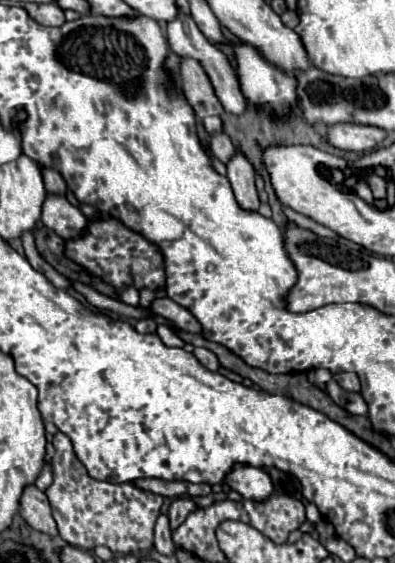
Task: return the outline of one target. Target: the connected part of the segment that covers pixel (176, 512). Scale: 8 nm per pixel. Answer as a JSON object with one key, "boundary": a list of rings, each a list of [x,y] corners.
{"boundary":[[[176,499],[168,511],[168,517],[172,517],[172,531],[176,531],[182,525],[182,521],[186,521],[188,513],[194,509],[196,509],[196,505],[192,499]]]}

